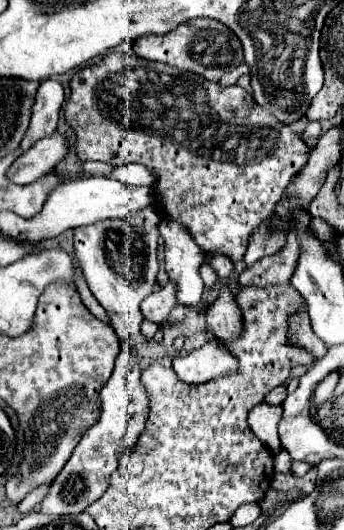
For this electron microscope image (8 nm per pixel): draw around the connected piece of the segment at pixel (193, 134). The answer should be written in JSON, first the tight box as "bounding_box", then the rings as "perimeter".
{"bounding_box":[65,53,309,261],"perimeter":[[[109,53],[97,65],[89,65],[73,75],[71,99],[65,107],[65,115],[67,115],[67,121],[71,123],[71,127],[75,129],[75,137],[77,137],[75,153],[81,161],[105,161],[115,167],[127,165],[133,161],[133,163],[141,163],[141,165],[147,165],[149,169],[153,169],[155,173],[159,173],[155,191],[157,191],[157,203],[163,207],[163,213],[183,221],[189,227],[195,243],[205,253],[223,253],[231,261],[243,259],[243,255],[247,251],[247,239],[253,233],[253,229],[257,227],[257,223],[253,223],[253,219],[259,219],[259,223],[261,223],[261,219],[273,211],[275,203],[285,193],[285,187],[289,185],[289,181],[307,165],[307,159],[309,159],[309,147],[299,139],[299,135],[295,135],[285,123],[281,123],[277,117],[273,117],[269,111],[265,111],[265,107],[257,105],[243,87],[239,87],[239,85],[223,87],[219,83],[211,83],[189,71],[181,71],[181,69],[169,67],[165,63],[155,63],[155,61],[139,59],[135,55],[125,55],[125,53]]]}

